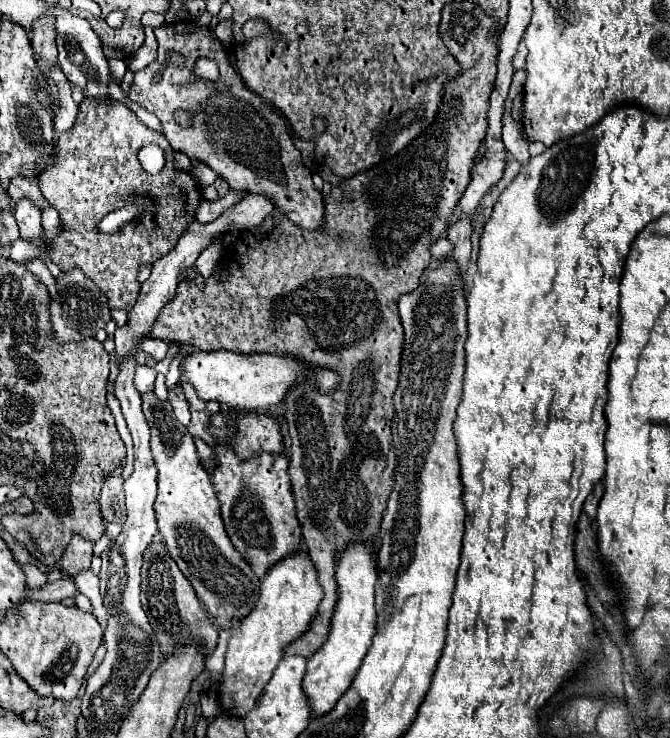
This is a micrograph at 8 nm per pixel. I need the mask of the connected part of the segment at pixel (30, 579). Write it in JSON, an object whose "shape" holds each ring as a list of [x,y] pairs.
{"shape":[[[23,564],[21,570],[23,570],[23,574],[25,574],[25,582],[27,582],[29,588],[37,588],[37,586],[43,586],[43,584],[45,584],[45,574],[39,572],[37,566],[33,566],[33,564]]]}

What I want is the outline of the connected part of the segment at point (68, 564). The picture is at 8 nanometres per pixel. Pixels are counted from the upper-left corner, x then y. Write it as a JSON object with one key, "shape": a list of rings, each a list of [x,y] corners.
{"shape":[[[73,536],[71,542],[67,544],[57,568],[61,572],[77,576],[79,572],[83,572],[91,566],[91,556],[93,556],[93,544],[81,536]]]}

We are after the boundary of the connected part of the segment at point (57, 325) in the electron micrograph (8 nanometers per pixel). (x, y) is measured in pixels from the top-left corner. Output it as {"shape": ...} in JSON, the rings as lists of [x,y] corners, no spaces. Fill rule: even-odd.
{"shape":[[[81,270],[65,272],[61,278],[57,278],[57,288],[59,298],[51,300],[53,332],[57,336],[57,342],[85,340],[87,336],[95,336],[95,332],[111,320],[111,310],[105,304],[105,296],[101,296],[101,290]]]}

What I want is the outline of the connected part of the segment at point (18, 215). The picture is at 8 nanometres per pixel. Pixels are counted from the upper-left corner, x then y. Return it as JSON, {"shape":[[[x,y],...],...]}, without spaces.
{"shape":[[[21,198],[15,208],[15,220],[21,232],[21,238],[33,240],[41,236],[41,210],[33,204],[31,198]]]}

